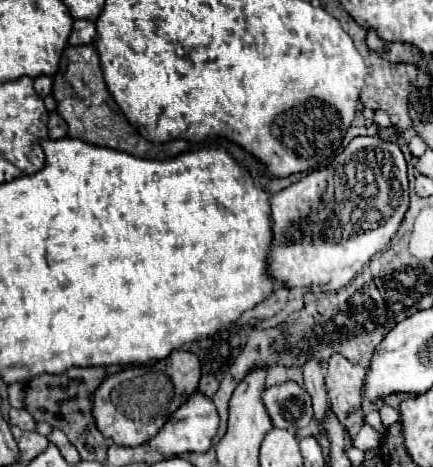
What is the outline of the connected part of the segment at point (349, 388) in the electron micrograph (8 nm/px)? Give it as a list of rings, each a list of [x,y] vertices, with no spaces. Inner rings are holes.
[[[333,354],[327,362],[325,384],[327,384],[329,404],[351,436],[355,436],[363,426],[361,402],[363,402],[365,372],[367,370],[363,370],[361,364],[349,362],[341,354]]]

